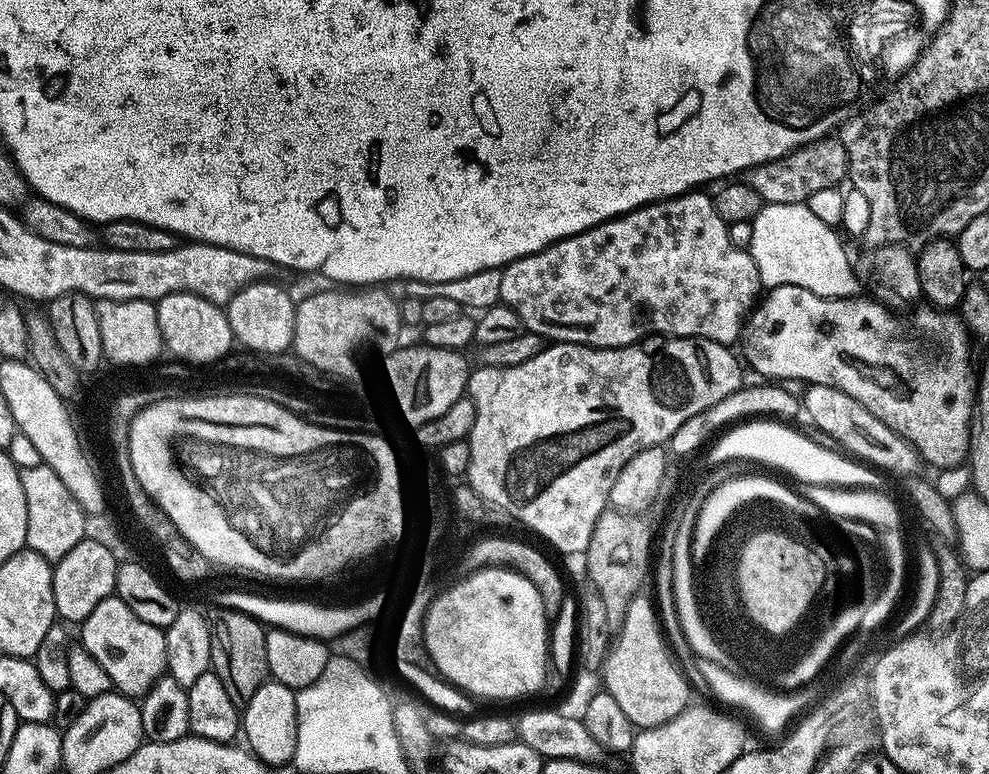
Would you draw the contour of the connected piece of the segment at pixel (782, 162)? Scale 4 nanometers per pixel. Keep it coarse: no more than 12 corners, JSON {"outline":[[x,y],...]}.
{"outline":[[843,139],[811,140],[754,170],[765,204],[802,204],[847,174]]}

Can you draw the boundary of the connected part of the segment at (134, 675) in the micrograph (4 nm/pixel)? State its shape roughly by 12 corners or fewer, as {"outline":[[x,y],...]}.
{"outline":[[113,594],[79,625],[113,689],[142,698],[165,675],[165,629]]}

